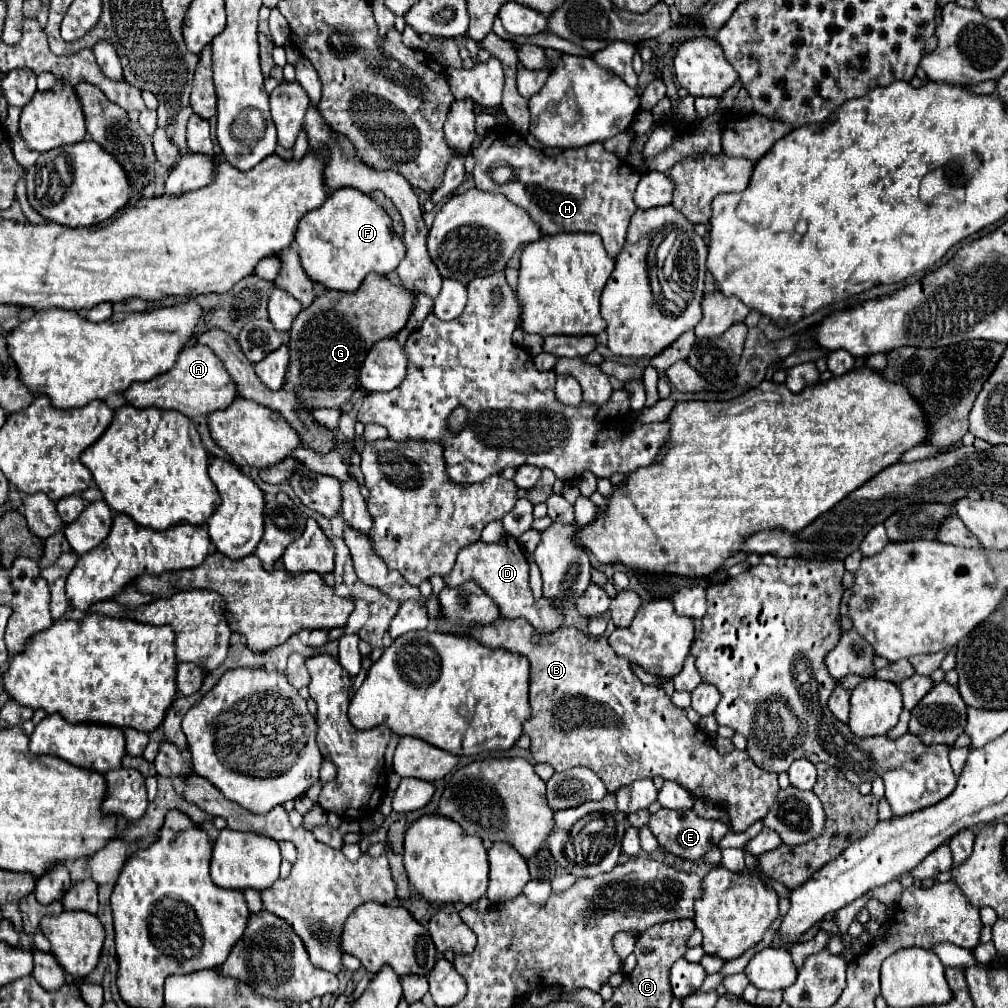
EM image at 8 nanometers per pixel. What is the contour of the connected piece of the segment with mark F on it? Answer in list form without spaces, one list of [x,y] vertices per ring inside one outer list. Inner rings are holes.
[[[352,187],[330,193],[318,209],[302,217],[296,231],[296,245],[302,267],[314,283],[346,293],[356,291],[368,273],[390,275],[406,253],[402,239],[392,233],[388,213]]]

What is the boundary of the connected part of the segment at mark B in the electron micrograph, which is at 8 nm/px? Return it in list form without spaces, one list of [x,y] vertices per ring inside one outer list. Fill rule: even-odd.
[[[502,619],[494,625],[472,629],[470,635],[486,647],[502,647],[506,651],[520,653],[530,661],[532,717],[524,723],[524,733],[532,739],[532,757],[538,763],[548,763],[554,771],[568,771],[578,765],[588,767],[604,781],[608,793],[616,793],[618,789],[644,777],[652,779],[660,775],[664,779],[674,779],[692,795],[724,805],[730,813],[732,831],[746,831],[776,803],[780,789],[776,773],[760,769],[746,751],[734,749],[728,755],[720,755],[710,737],[698,725],[688,721],[686,711],[676,707],[662,687],[642,685],[642,681],[628,667],[628,661],[624,661],[624,657],[616,657],[606,637],[584,635],[584,631],[568,627],[546,635],[540,643],[532,643],[534,629],[522,619]]]

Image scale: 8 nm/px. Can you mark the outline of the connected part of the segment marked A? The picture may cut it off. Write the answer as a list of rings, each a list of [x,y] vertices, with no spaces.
[[[186,345],[176,359],[176,367],[160,377],[154,377],[146,383],[130,385],[128,391],[122,393],[132,407],[160,407],[160,409],[176,409],[186,417],[210,415],[212,411],[226,409],[234,397],[238,395],[236,385],[228,377],[222,361],[216,357],[212,349],[206,345]]]

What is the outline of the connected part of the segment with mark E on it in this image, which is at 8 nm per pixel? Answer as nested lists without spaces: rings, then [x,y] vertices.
[[[660,809],[650,817],[648,829],[654,833],[658,839],[660,849],[686,859],[686,861],[698,861],[702,859],[710,849],[718,845],[718,841],[728,833],[728,825],[716,819],[704,819],[696,815],[692,809],[682,809],[682,811],[670,811],[670,809]]]

